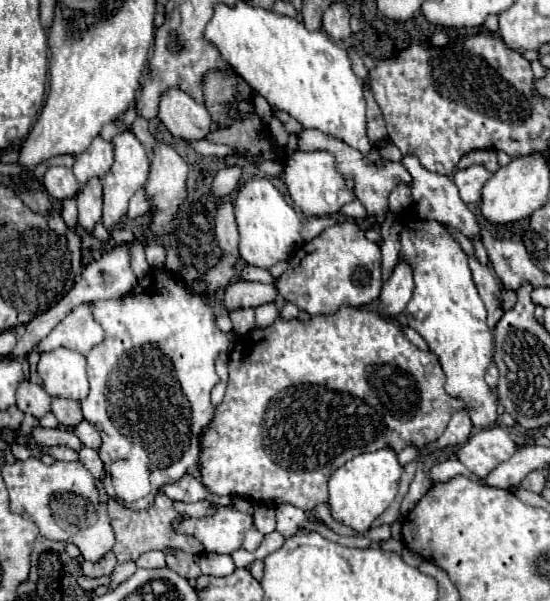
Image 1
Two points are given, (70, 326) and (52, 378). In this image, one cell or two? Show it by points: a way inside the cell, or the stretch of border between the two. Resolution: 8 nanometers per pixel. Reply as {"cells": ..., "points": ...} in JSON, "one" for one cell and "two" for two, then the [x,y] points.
{"cells":"two","points":[[41,354],[54,351],[55,349],[61,347],[66,347],[67,349],[78,351],[79,353],[82,353],[86,356]]}

